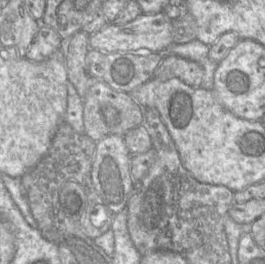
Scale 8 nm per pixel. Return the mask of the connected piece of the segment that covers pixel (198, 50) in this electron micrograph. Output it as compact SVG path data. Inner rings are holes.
M195 39L186 44L172 43L168 48L159 52L162 57L176 55L184 59L197 62L204 70L204 76L201 83L201 88L213 91L214 89L214 74L218 63L215 63L209 58L210 46Z

